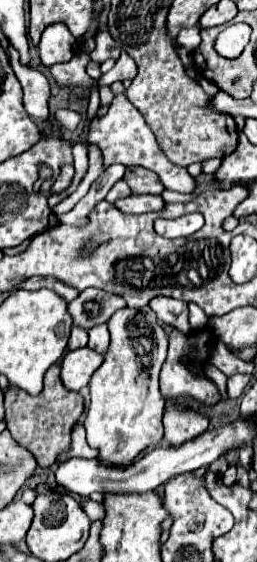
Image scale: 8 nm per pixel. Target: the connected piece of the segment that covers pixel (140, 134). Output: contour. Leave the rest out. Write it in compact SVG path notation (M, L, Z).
M124 93L114 97L114 101L104 117L92 119L92 123L88 127L88 143L100 147L104 169L108 169L114 163L122 163L124 167L144 167L144 169L154 171L160 177L160 181L164 183L164 187L170 191L192 193L196 189L196 183L188 175L188 171L184 167L178 167L168 161L168 157L164 155L164 151L160 149L160 145L156 141L156 135L144 121L142 113L128 101L128 97Z

